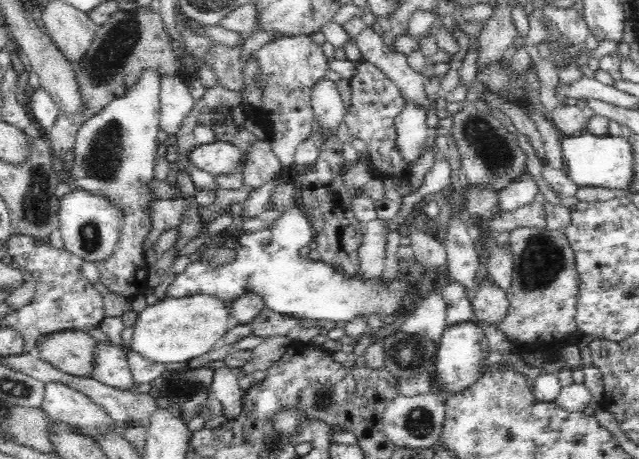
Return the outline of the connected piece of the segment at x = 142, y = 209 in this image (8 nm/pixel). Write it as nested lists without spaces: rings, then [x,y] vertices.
[[[147,69],[141,75],[141,81],[127,91],[127,95],[111,101],[102,111],[91,117],[78,130],[76,142],[72,147],[73,160],[66,164],[67,181],[75,190],[87,191],[95,197],[104,197],[111,205],[118,205],[122,219],[120,221],[120,234],[112,252],[103,259],[95,261],[99,269],[99,281],[115,295],[125,297],[125,301],[131,303],[135,297],[144,295],[149,289],[147,275],[150,274],[150,267],[147,266],[147,255],[145,254],[145,241],[153,229],[153,203],[157,201],[151,181],[155,179],[155,161],[159,159],[159,152],[162,145],[159,143],[160,128],[160,79],[158,75]]]

